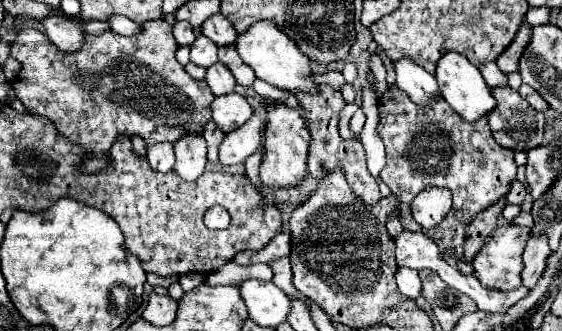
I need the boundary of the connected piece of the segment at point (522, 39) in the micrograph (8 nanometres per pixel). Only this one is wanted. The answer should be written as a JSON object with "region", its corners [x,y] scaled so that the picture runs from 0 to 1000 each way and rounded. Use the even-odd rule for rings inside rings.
{"region":[[[932,63],[932,76],[925,76],[925,94],[922,94],[918,118],[911,124],[911,136],[904,136],[904,148],[883,184],[897,221],[918,215],[918,196],[925,184],[925,160],[932,160],[932,136],[940,136],[940,112],[947,112],[947,82]]]}

